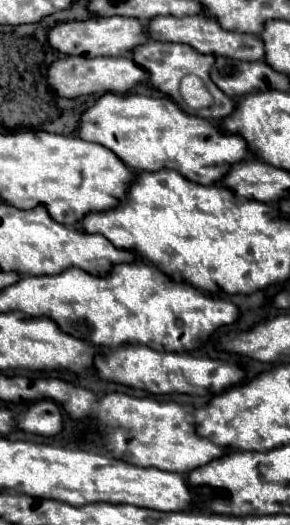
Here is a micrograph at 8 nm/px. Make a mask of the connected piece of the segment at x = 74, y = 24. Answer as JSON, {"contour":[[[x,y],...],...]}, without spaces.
{"contour":[[[91,17],[85,21],[67,21],[57,23],[47,33],[47,43],[63,55],[81,55],[87,59],[101,57],[101,55],[129,55],[133,47],[143,43],[147,35],[143,33],[143,23],[139,19],[125,19],[125,17]]]}

